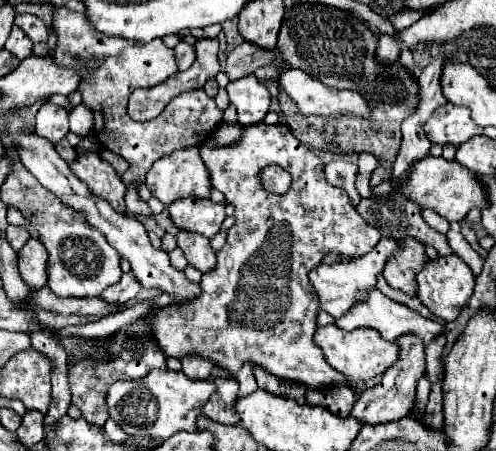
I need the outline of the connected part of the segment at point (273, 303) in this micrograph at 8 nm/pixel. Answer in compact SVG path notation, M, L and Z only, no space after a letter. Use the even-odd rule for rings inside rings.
M259 122L243 126L239 142L213 150L203 144L199 150L203 162L207 162L213 188L223 192L227 202L235 206L235 224L227 230L227 242L217 252L215 272L201 278L201 294L193 300L163 306L145 318L153 340L167 358L181 360L185 356L199 356L231 374L239 372L243 364L255 364L277 378L297 382L309 390L331 390L337 382L347 380L347 376L331 368L323 358L323 350L313 344L319 298L309 280L309 272L315 270L329 252L351 258L367 254L379 244L379 230L359 216L341 186L327 182L321 158L295 140L295 136L281 124L267 126ZM269 164L283 166L291 172L293 184L287 194L277 196L261 186L261 172Z

